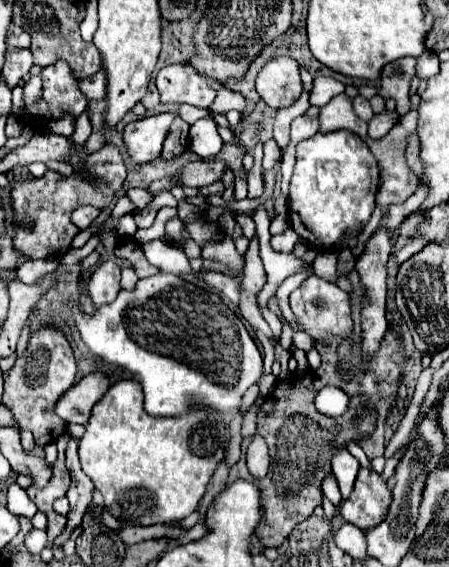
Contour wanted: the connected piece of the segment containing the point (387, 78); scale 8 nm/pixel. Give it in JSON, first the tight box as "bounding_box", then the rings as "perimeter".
{"bounding_box":[380,57,414,115],"perimeter":[[[402,57],[384,65],[380,75],[380,97],[392,97],[400,115],[410,111],[410,83],[414,79],[414,65],[414,57]]]}

